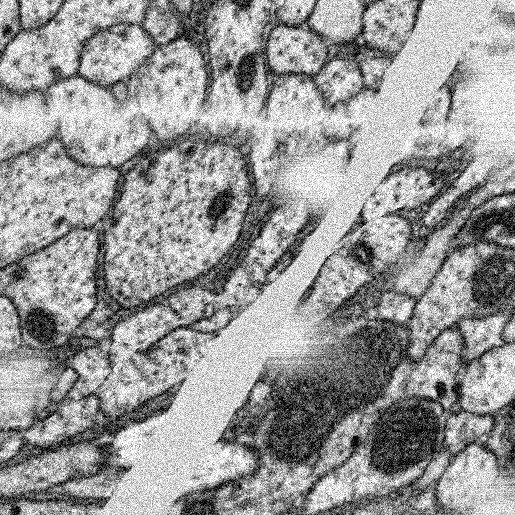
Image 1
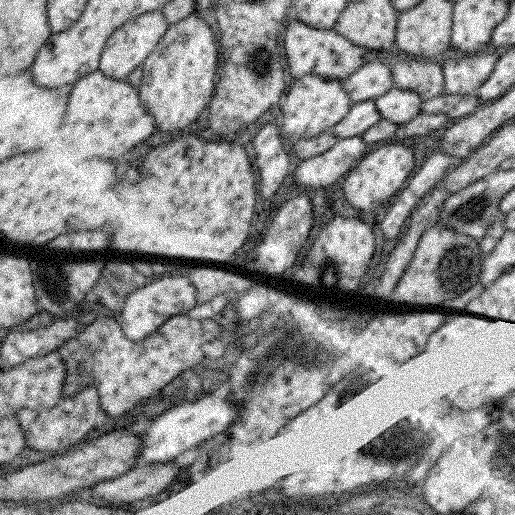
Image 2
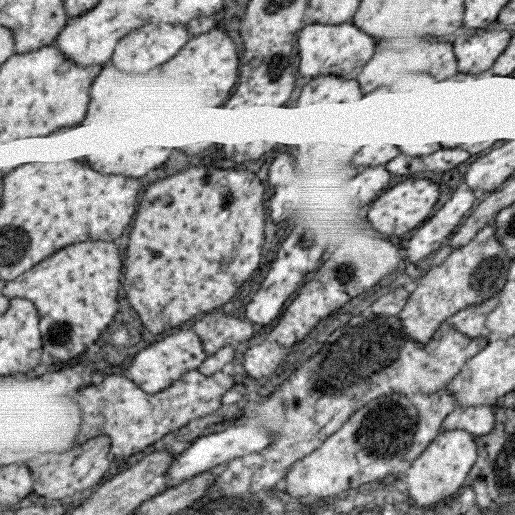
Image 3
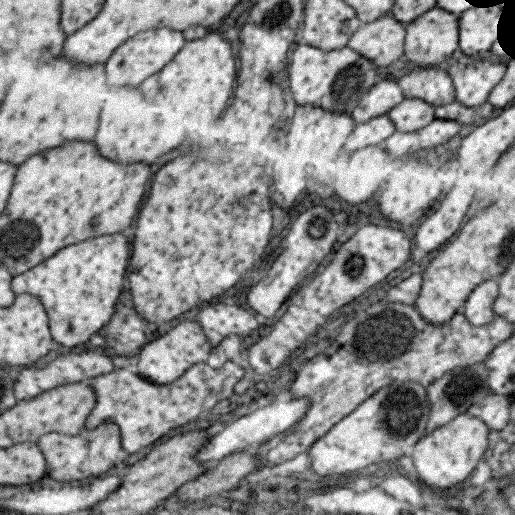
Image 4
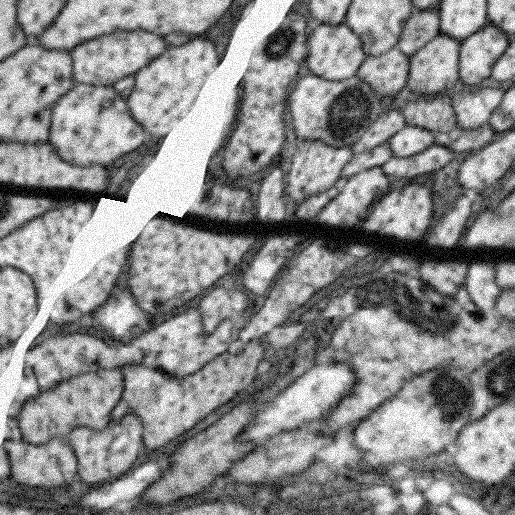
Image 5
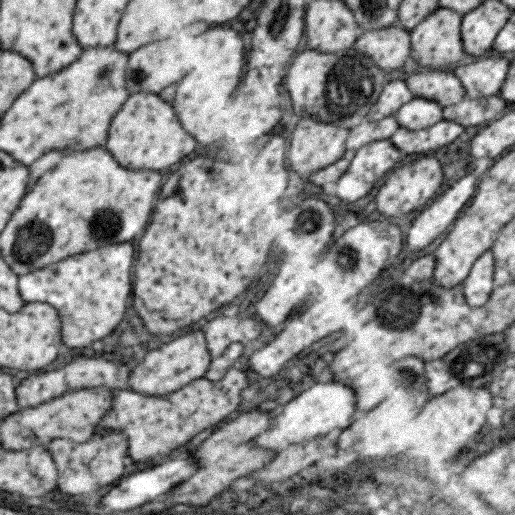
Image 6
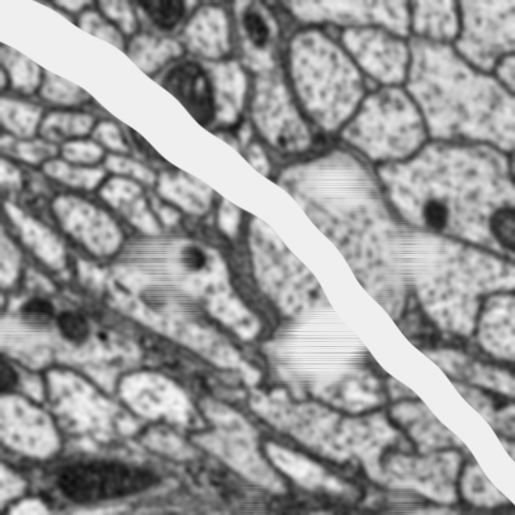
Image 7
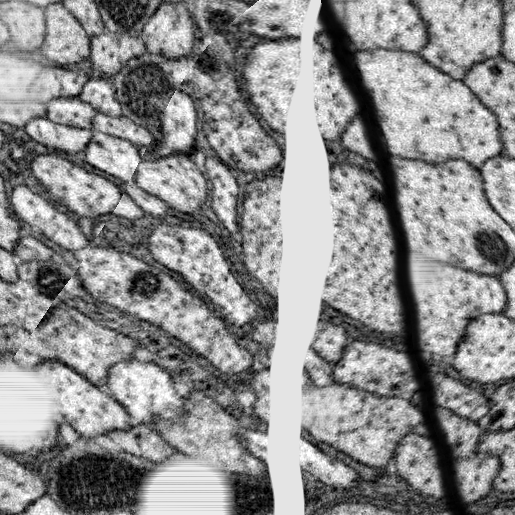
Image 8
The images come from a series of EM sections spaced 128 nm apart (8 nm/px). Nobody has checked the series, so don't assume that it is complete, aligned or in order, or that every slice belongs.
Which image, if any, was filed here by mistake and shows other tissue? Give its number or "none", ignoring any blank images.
none

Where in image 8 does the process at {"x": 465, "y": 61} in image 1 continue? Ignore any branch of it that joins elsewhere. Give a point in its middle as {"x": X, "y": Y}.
{"x": 27, "y": 23}

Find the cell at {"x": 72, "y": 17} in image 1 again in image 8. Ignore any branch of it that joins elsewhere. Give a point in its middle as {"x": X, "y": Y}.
{"x": 289, "y": 0}

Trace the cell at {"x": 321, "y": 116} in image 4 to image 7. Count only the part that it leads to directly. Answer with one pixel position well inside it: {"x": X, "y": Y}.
{"x": 190, "y": 189}

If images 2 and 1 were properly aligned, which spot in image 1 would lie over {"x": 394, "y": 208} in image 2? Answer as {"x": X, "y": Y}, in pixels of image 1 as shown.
{"x": 441, "y": 209}

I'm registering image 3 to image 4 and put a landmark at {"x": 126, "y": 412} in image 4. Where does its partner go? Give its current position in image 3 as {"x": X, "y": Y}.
{"x": 120, "y": 424}

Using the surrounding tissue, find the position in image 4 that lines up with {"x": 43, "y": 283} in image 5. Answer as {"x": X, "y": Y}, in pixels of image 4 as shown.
{"x": 66, "y": 309}

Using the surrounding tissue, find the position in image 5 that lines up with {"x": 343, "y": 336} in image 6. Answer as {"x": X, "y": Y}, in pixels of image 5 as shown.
{"x": 327, "y": 301}

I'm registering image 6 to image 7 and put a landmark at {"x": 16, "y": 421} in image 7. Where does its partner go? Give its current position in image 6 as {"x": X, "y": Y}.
{"x": 463, "y": 404}

